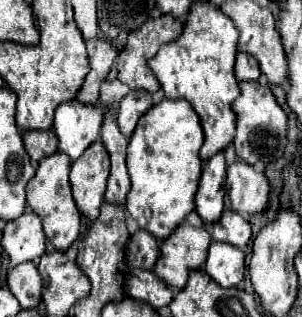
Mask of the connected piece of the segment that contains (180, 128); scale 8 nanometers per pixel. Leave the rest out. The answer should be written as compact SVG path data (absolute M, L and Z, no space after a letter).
M164 97L140 117L130 137L126 157L128 175L132 181L126 209L140 225L140 229L126 243L126 261L132 269L142 267L150 271L158 259L156 239L170 237L172 231L186 219L186 215L194 211L194 195L202 171L202 159L198 155L202 143L204 133L200 119L186 101L170 101Z

